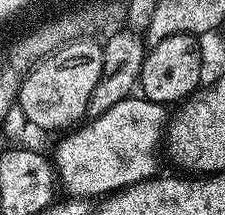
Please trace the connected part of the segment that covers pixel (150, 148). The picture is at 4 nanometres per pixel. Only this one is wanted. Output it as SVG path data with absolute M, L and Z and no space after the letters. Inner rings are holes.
M130 96L119 100L115 108L107 108L103 116L90 119L74 129L57 146L55 172L60 183L75 198L96 199L96 194L112 195L137 182L154 177L157 170L157 149L167 134L171 114L160 102L152 102L143 96Z

